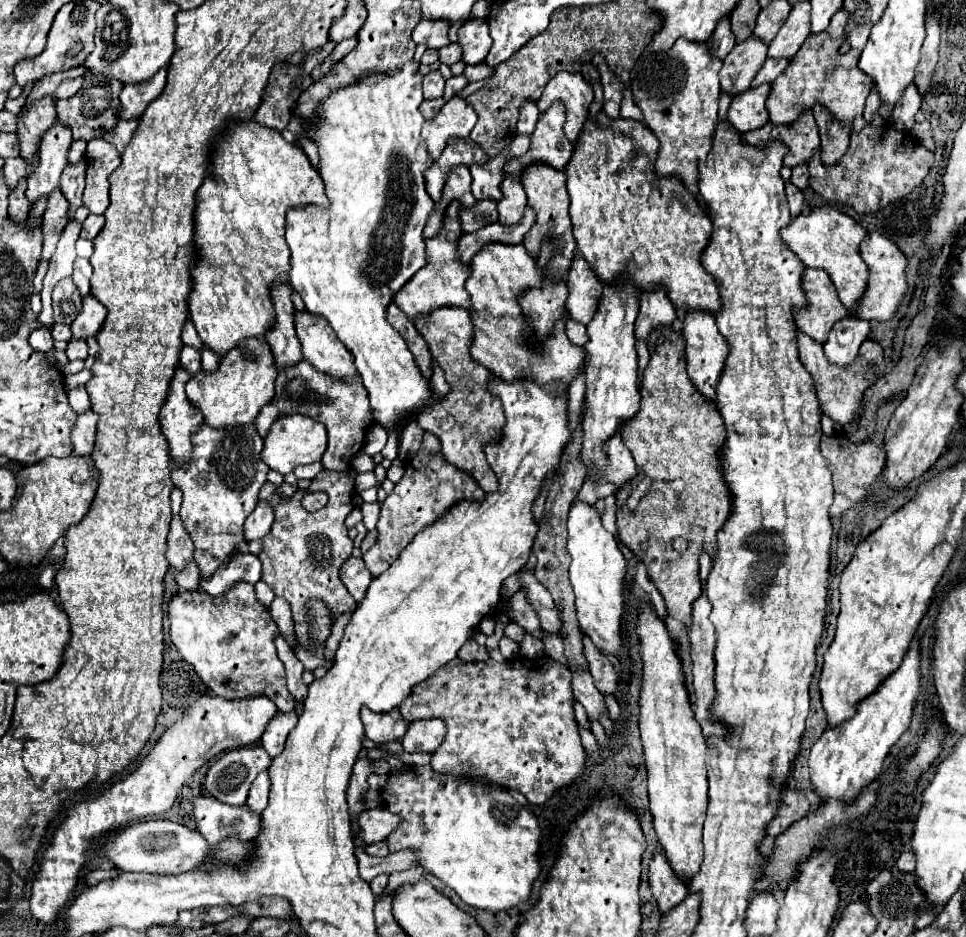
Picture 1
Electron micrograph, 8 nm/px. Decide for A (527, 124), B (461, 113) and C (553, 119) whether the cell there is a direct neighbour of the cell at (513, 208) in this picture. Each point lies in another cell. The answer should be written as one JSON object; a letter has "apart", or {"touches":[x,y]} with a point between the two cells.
{"A":"apart","B":"apart","C":{"touches":[513,177]}}

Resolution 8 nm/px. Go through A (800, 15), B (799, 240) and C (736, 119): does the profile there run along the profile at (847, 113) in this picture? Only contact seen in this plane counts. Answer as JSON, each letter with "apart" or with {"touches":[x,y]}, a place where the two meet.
{"A":{"touches":[800,47]},"B":"apart","C":{"touches":[766,106]}}

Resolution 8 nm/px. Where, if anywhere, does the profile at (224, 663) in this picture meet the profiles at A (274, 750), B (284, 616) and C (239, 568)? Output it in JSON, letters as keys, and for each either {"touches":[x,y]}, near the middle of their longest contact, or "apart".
{"A":{"touches":[285,712]},"B":{"touches":[274,620]},"C":{"touches":[227,589]}}

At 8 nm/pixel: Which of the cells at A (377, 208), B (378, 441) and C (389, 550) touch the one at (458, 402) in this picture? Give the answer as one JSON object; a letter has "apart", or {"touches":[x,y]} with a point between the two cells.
{"A":{"touches":[427,409]},"B":"apart","C":{"touches":[455,465]}}

